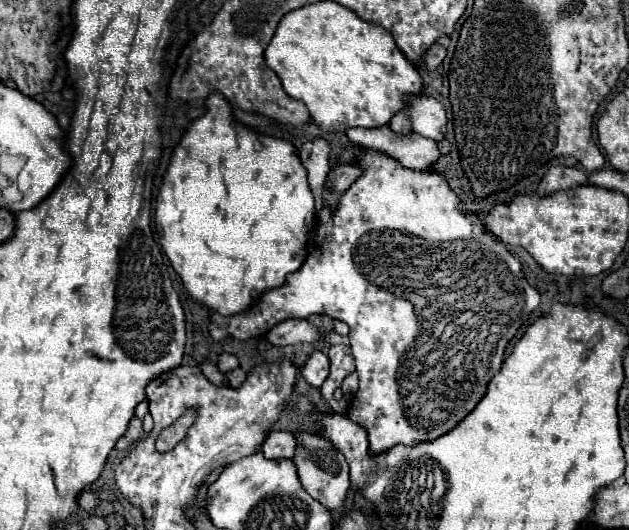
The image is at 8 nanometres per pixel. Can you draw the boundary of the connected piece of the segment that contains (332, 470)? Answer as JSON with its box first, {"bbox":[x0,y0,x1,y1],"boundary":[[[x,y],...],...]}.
{"bbox":[292,430,350,510],"boundary":[[[298,430],[294,436],[296,436],[296,452],[294,452],[292,462],[296,464],[302,488],[306,488],[306,492],[314,500],[324,504],[328,510],[340,510],[346,500],[346,492],[350,488],[346,458],[342,456],[342,452],[334,448],[334,444],[328,444],[326,438],[316,436],[314,432]]]}

